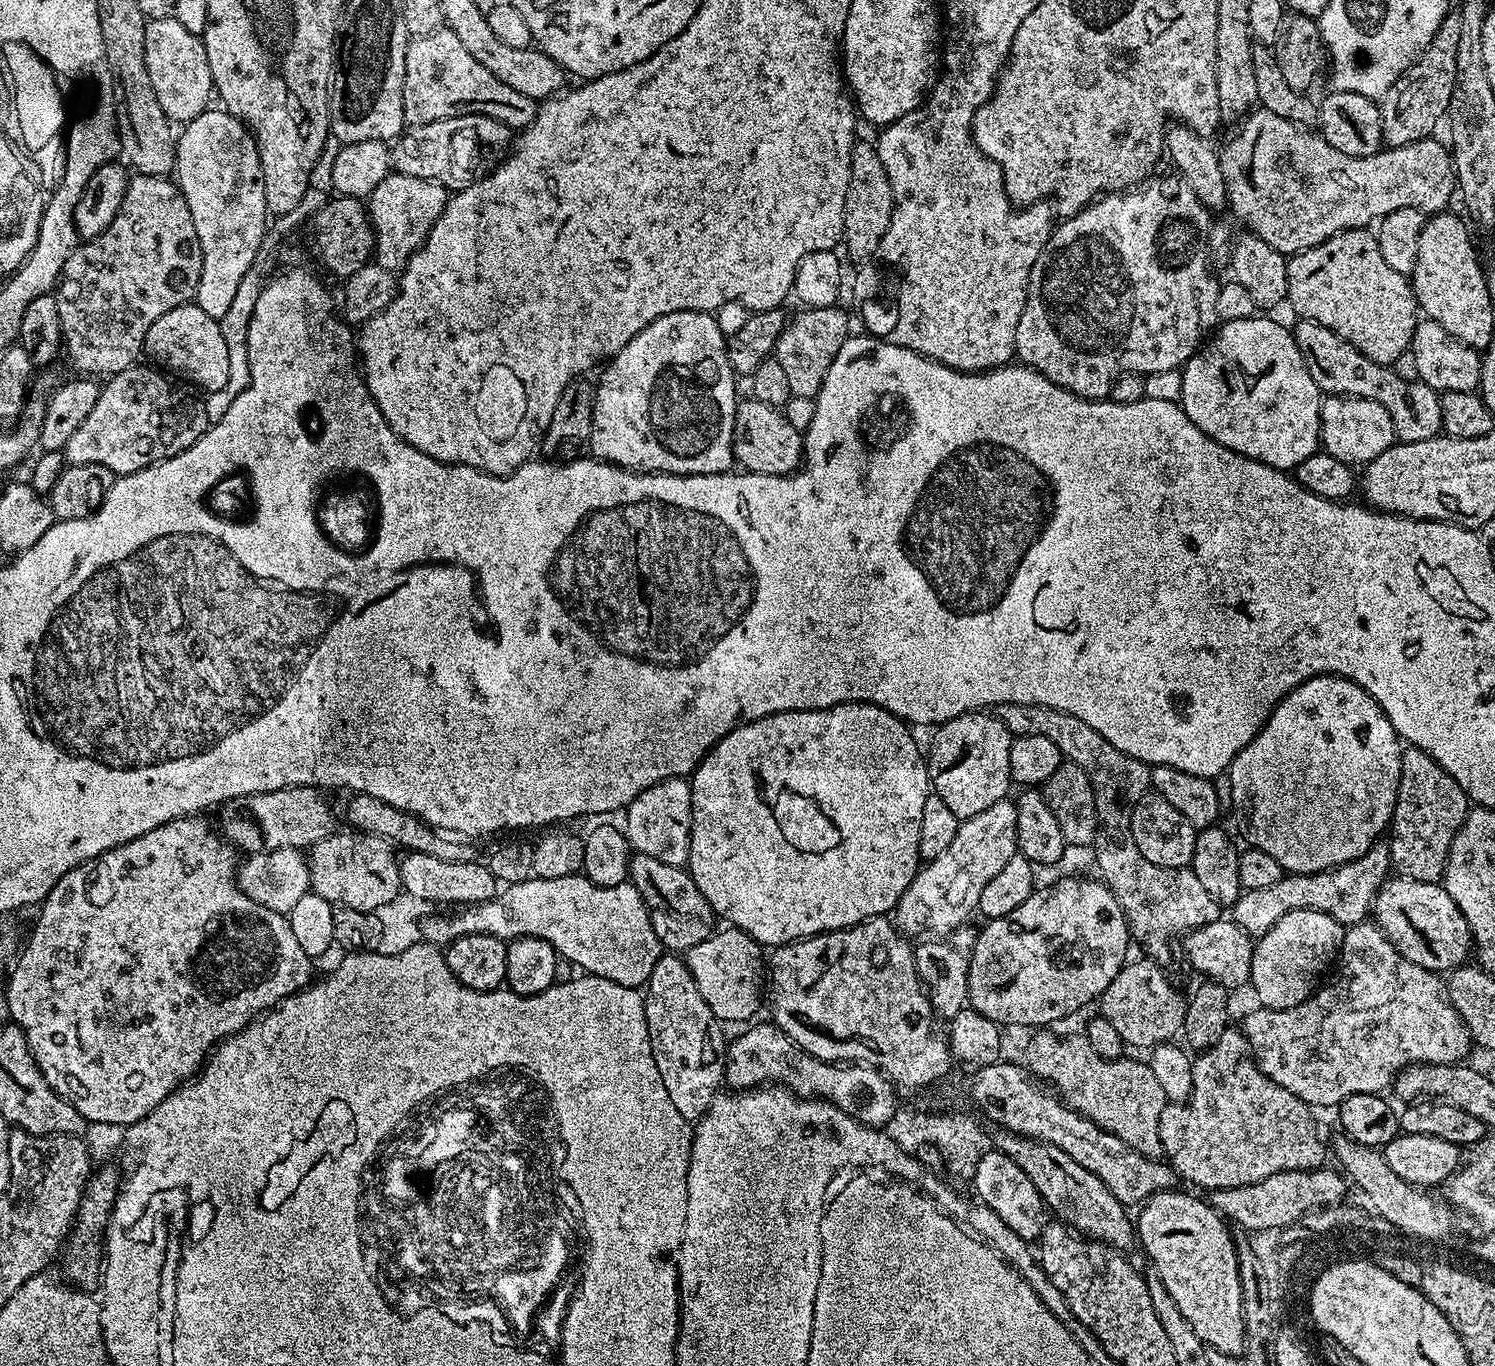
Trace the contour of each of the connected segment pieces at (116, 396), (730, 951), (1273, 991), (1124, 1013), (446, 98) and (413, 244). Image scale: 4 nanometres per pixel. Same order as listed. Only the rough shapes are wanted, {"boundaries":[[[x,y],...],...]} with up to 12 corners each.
{"boundaries":[[[163,371],[107,377],[68,464],[117,477],[182,454],[208,431],[199,399]],[[740,928],[684,960],[721,1023],[751,1021],[766,962]],[[1288,911],[1257,939],[1250,988],[1263,1008],[1311,995],[1345,927]],[[1155,959],[1125,963],[1098,1012],[1125,1045],[1181,1031],[1182,996]],[[447,26],[409,39],[405,125],[478,113],[523,130],[537,101]],[[393,171],[366,198],[374,263],[399,273],[450,193]]]}

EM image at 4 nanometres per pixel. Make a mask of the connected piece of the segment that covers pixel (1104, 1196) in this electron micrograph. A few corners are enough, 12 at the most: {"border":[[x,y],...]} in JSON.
{"border":[[1041,1140],[994,1144],[1073,1233],[1136,1248],[1125,1205],[1090,1170]]}

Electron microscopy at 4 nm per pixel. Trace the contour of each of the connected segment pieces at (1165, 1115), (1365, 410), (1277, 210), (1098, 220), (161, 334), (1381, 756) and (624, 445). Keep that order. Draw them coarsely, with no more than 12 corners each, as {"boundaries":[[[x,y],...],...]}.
{"boundaries":[[[1243,1031],[1192,1061],[1158,1118],[1181,1181],[1237,1188],[1321,1167],[1313,1109]],[[1320,402],[1323,451],[1363,466],[1397,438],[1386,406]],[[1261,107],[1218,148],[1228,208],[1304,252],[1445,211],[1436,138],[1369,156]],[[1179,175],[1061,219],[1016,356],[1083,400],[1218,324]],[[194,302],[146,332],[143,353],[167,373],[222,390],[220,323]],[[1362,686],[1284,696],[1227,773],[1285,873],[1366,854],[1402,741]],[[711,312],[626,342],[590,452],[637,474],[727,473],[737,373]]]}

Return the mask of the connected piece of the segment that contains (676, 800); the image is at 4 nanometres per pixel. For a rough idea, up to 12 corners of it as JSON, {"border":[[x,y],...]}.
{"border":[[672,776],[628,804],[635,851],[687,865],[692,786]]}

